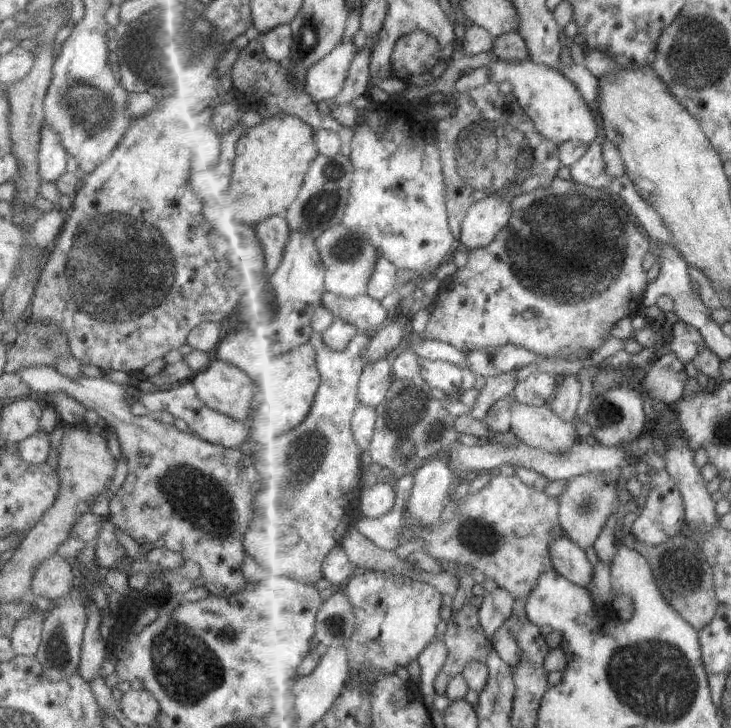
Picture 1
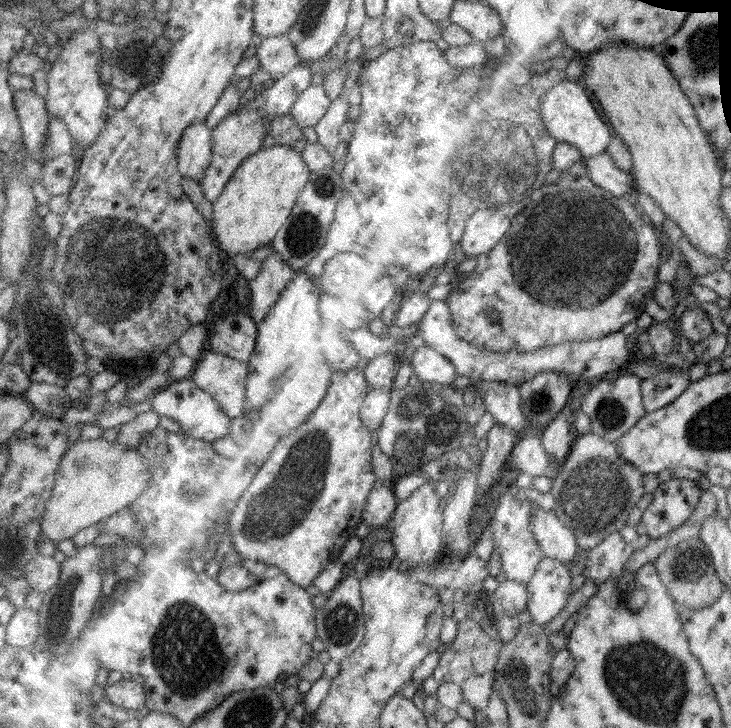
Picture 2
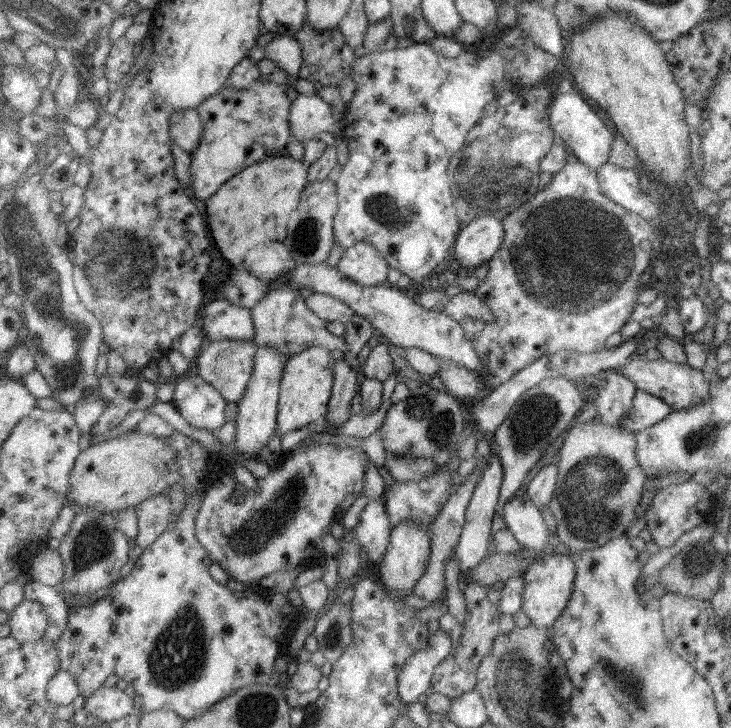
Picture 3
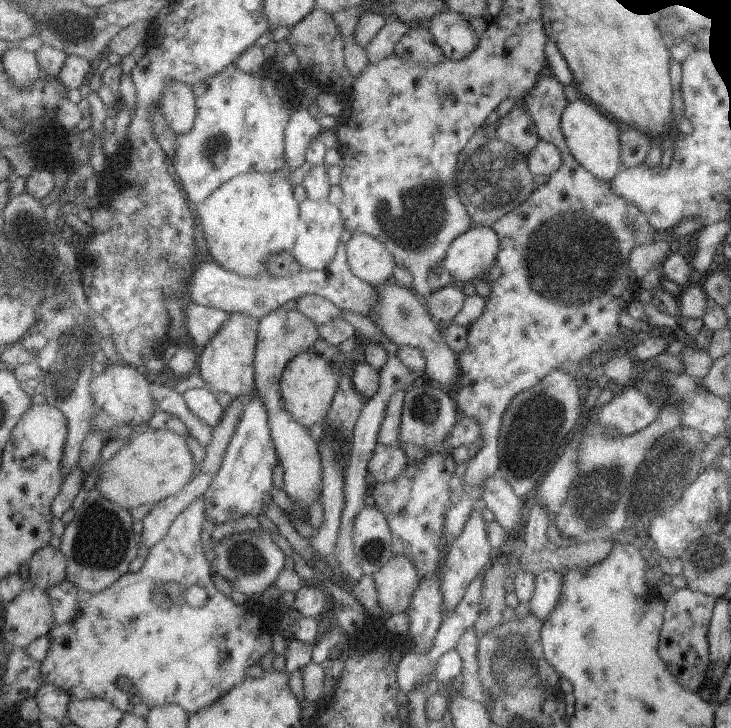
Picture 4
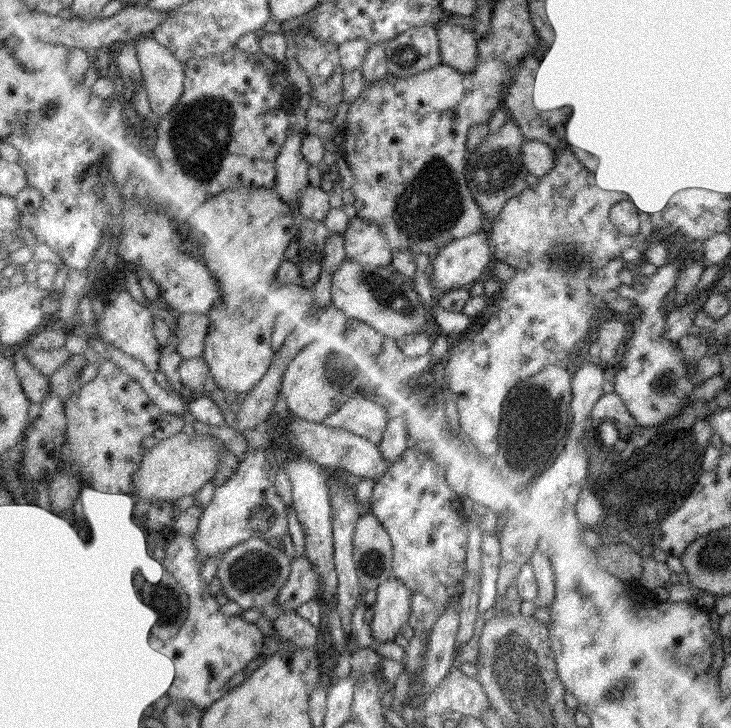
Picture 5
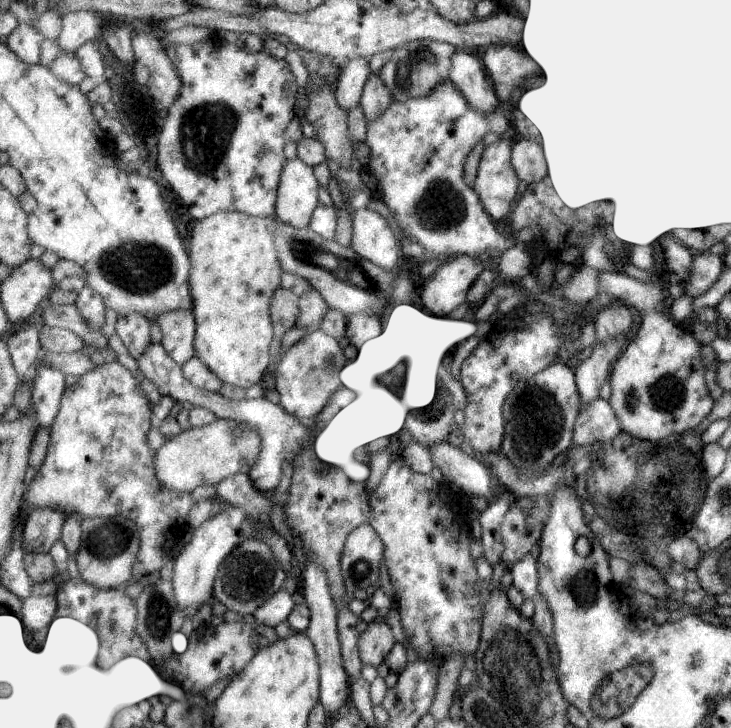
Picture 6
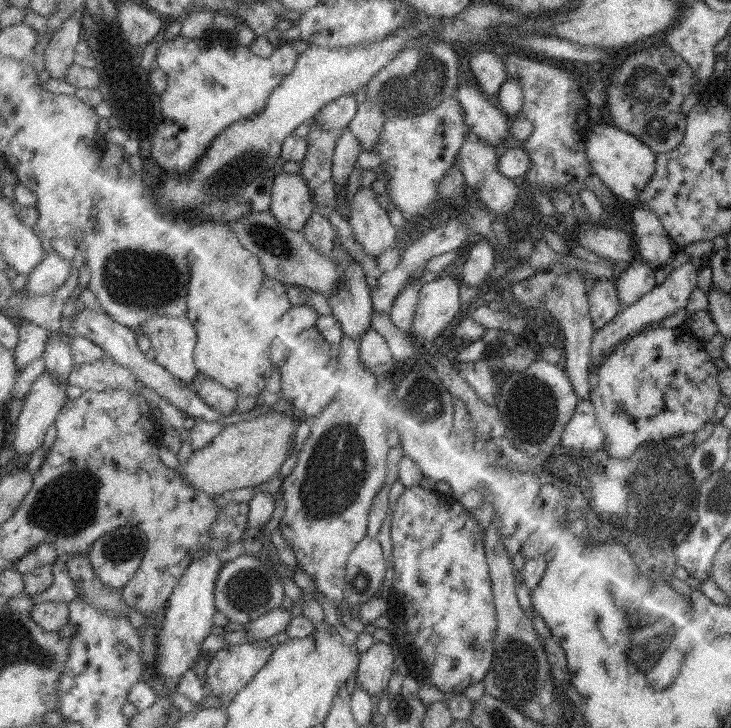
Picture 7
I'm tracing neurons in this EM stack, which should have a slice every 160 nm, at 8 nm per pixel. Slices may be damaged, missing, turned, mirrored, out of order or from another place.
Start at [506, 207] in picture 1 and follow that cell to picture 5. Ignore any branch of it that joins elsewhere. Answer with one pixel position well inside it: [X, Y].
[462, 262]

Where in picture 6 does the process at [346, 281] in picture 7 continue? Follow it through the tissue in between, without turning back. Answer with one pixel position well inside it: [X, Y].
[365, 331]

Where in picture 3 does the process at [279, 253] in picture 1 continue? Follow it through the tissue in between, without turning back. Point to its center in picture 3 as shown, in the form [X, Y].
[283, 321]

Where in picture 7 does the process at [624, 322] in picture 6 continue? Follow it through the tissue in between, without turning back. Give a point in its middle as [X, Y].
[605, 304]

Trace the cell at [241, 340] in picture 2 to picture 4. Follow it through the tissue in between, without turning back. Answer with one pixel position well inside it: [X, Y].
[204, 322]

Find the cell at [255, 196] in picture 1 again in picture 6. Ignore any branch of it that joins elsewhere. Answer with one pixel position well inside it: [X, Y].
[236, 270]

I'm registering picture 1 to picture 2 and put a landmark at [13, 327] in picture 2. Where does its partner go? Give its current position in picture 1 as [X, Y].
[17, 328]

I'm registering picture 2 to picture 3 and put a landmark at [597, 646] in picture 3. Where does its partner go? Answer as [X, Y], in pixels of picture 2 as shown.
[600, 641]

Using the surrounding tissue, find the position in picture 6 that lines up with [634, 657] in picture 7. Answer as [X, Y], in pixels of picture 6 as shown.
[628, 652]

